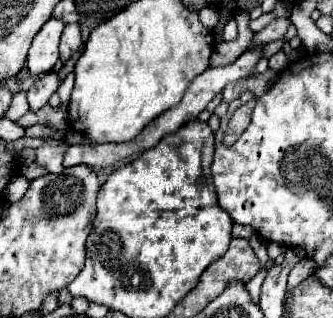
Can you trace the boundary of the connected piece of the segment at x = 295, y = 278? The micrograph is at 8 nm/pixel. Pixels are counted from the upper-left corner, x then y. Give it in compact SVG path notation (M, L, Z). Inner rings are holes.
M302 258L288 274L288 290L286 292L292 292L300 282L304 282L308 276L312 276L316 270L316 264L308 258Z

